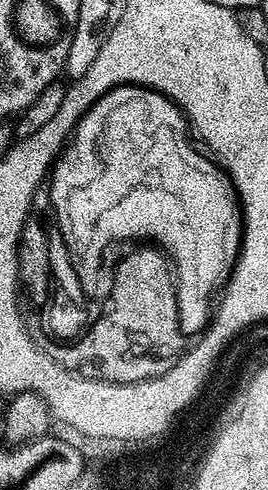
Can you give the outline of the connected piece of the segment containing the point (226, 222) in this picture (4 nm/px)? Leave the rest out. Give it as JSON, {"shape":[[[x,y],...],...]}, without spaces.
{"shape":[[[139,85],[113,87],[80,118],[76,142],[56,171],[56,187],[61,192],[56,195],[56,209],[74,241],[78,279],[88,296],[102,289],[100,266],[108,247],[131,239],[159,245],[174,264],[180,330],[196,337],[208,326],[214,300],[236,266],[242,246],[242,208],[228,172],[203,150],[195,151],[188,135],[190,124],[183,111],[159,91]]]}

